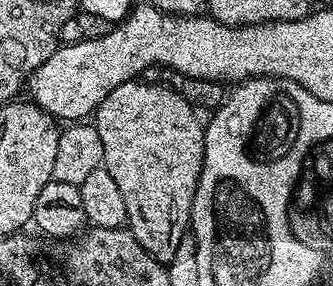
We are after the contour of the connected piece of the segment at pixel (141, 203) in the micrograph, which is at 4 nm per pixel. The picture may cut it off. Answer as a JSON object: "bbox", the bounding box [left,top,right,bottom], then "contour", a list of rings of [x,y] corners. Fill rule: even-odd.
{"bbox":[93,79,204,262],"contour":[[[140,79],[121,83],[121,87],[113,87],[109,95],[99,104],[93,114],[93,124],[97,135],[101,135],[103,148],[102,168],[113,175],[117,188],[125,199],[127,212],[126,228],[153,255],[153,259],[168,262],[177,255],[177,247],[181,239],[188,236],[191,223],[193,195],[197,191],[197,183],[201,179],[203,166],[203,130],[204,122],[199,122],[200,114],[194,105],[186,101],[180,93],[166,84],[151,84]]]}

